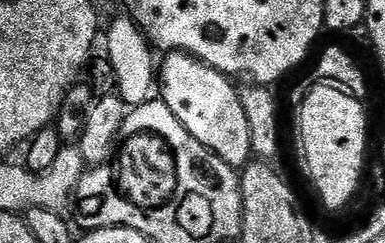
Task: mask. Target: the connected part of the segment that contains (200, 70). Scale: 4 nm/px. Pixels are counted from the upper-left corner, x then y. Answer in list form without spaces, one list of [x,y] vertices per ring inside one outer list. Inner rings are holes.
[[[182,50],[167,53],[160,62],[160,100],[172,108],[172,116],[188,128],[204,148],[208,148],[224,164],[242,168],[251,161],[252,140],[248,140],[248,119],[244,116],[244,104],[240,104],[239,87],[233,86],[227,75],[204,64],[200,59]]]

